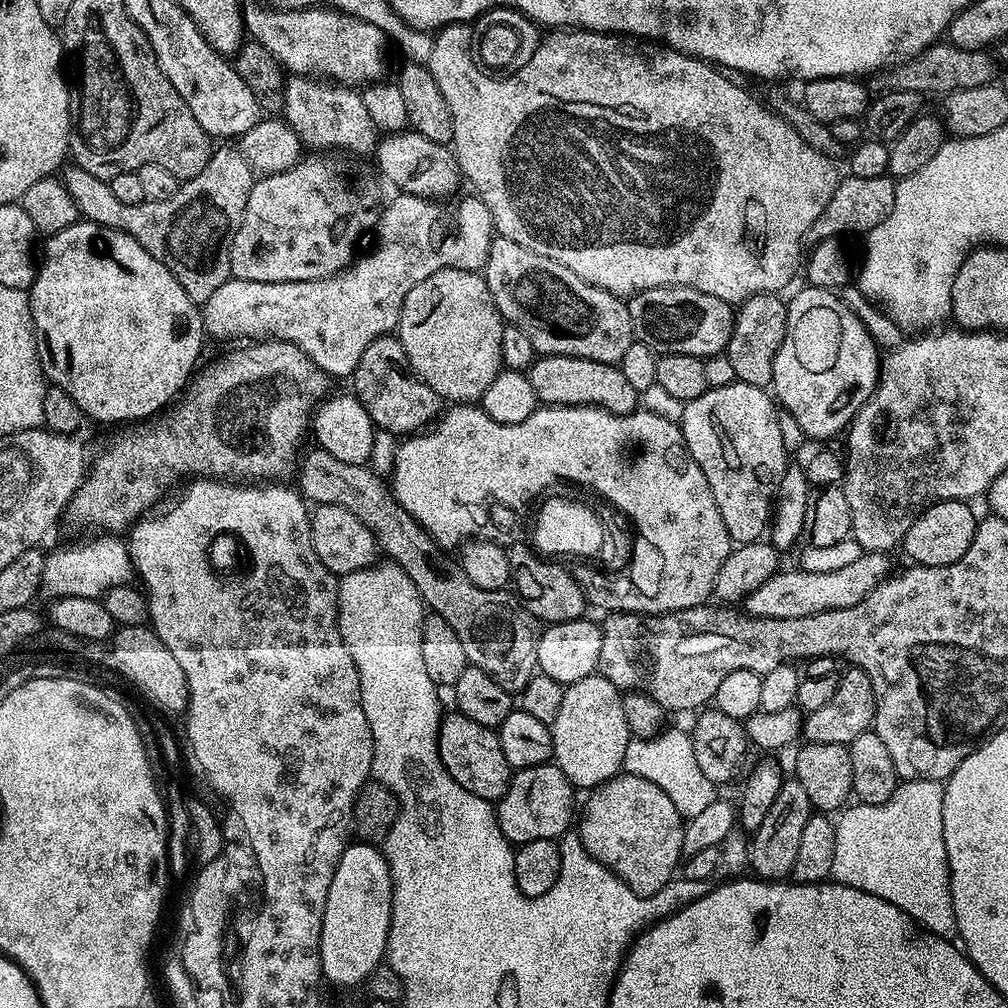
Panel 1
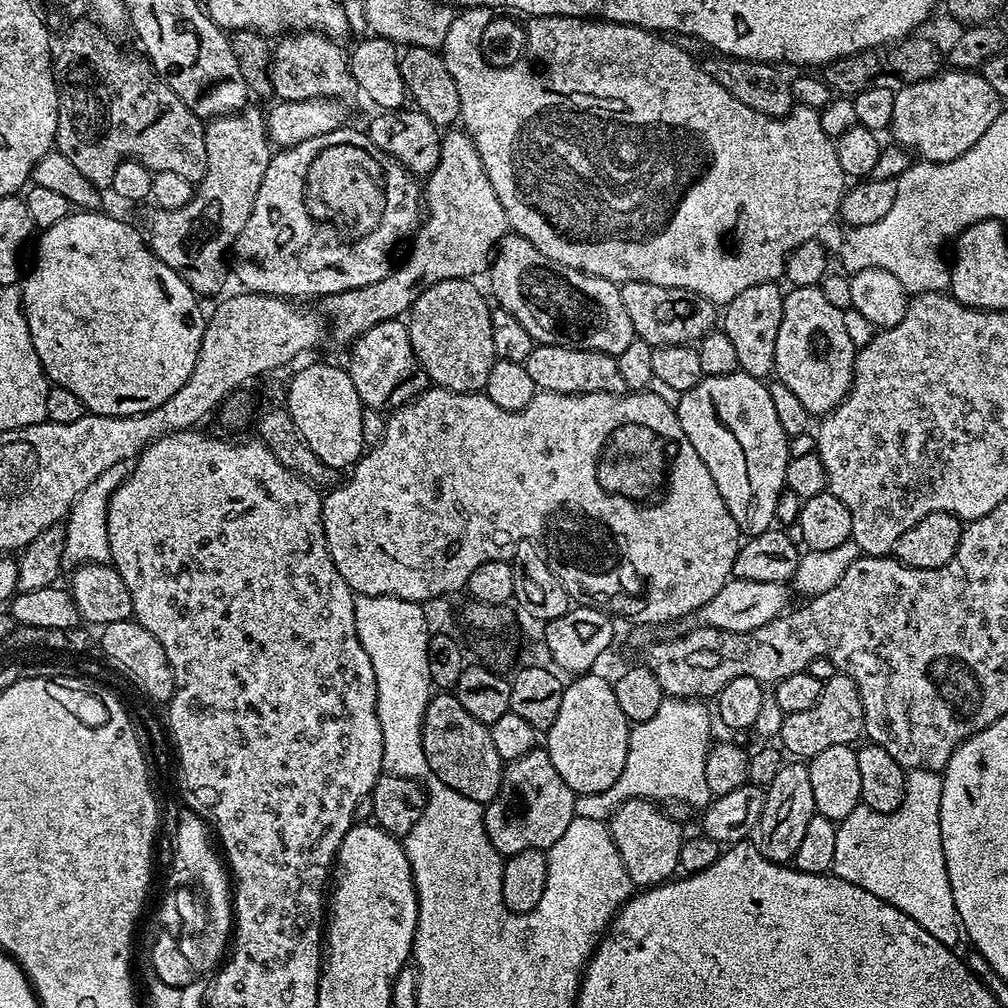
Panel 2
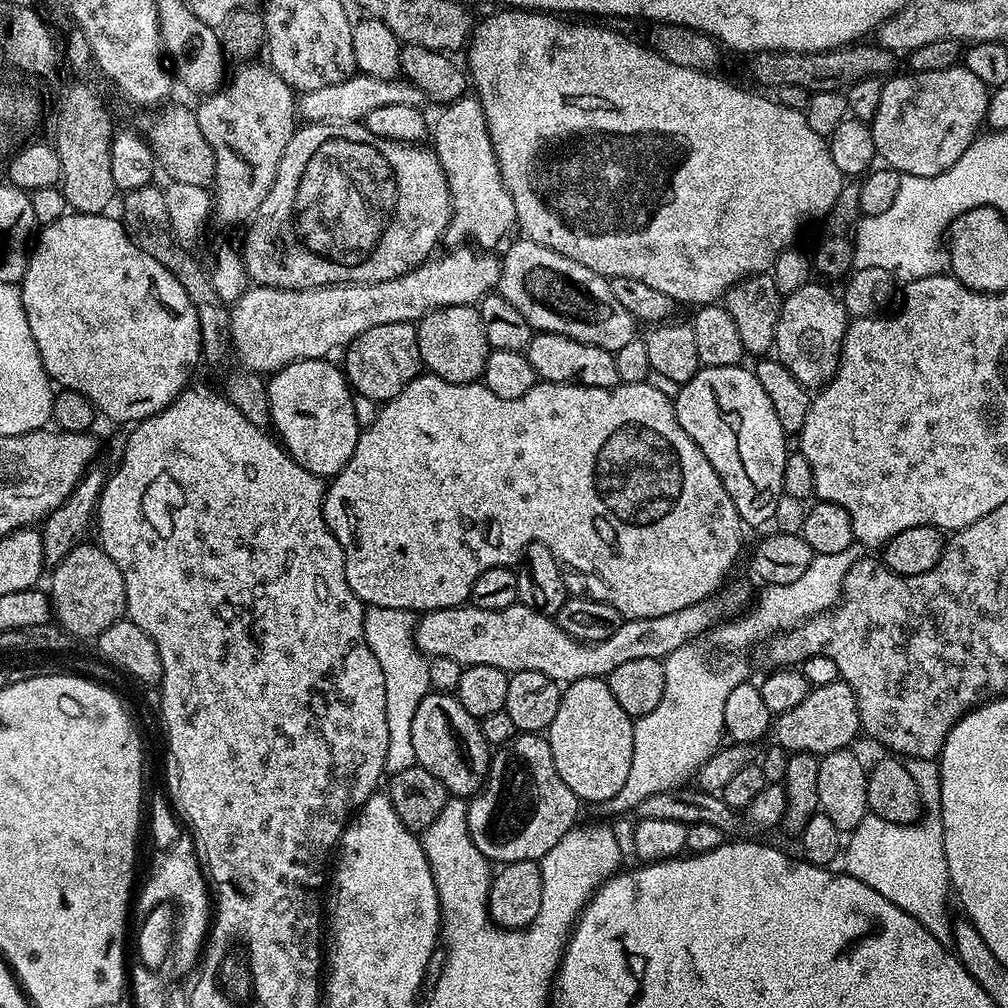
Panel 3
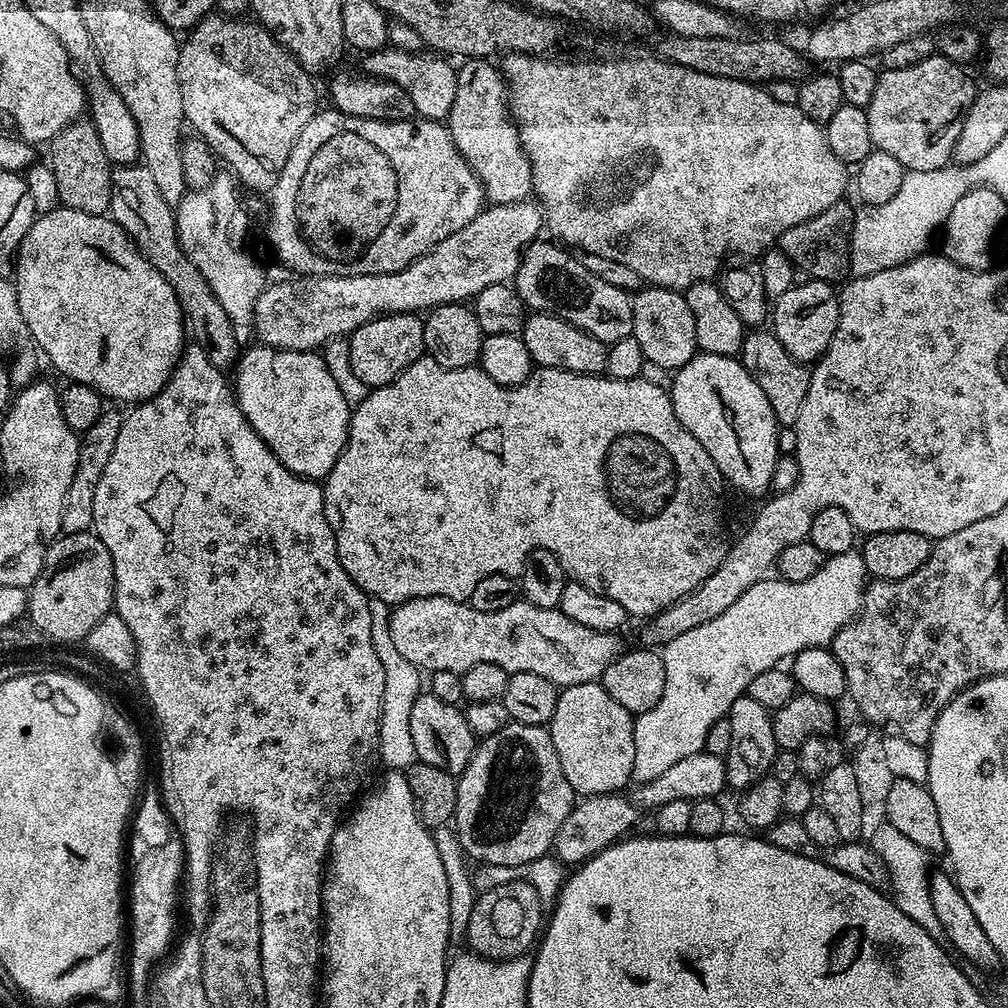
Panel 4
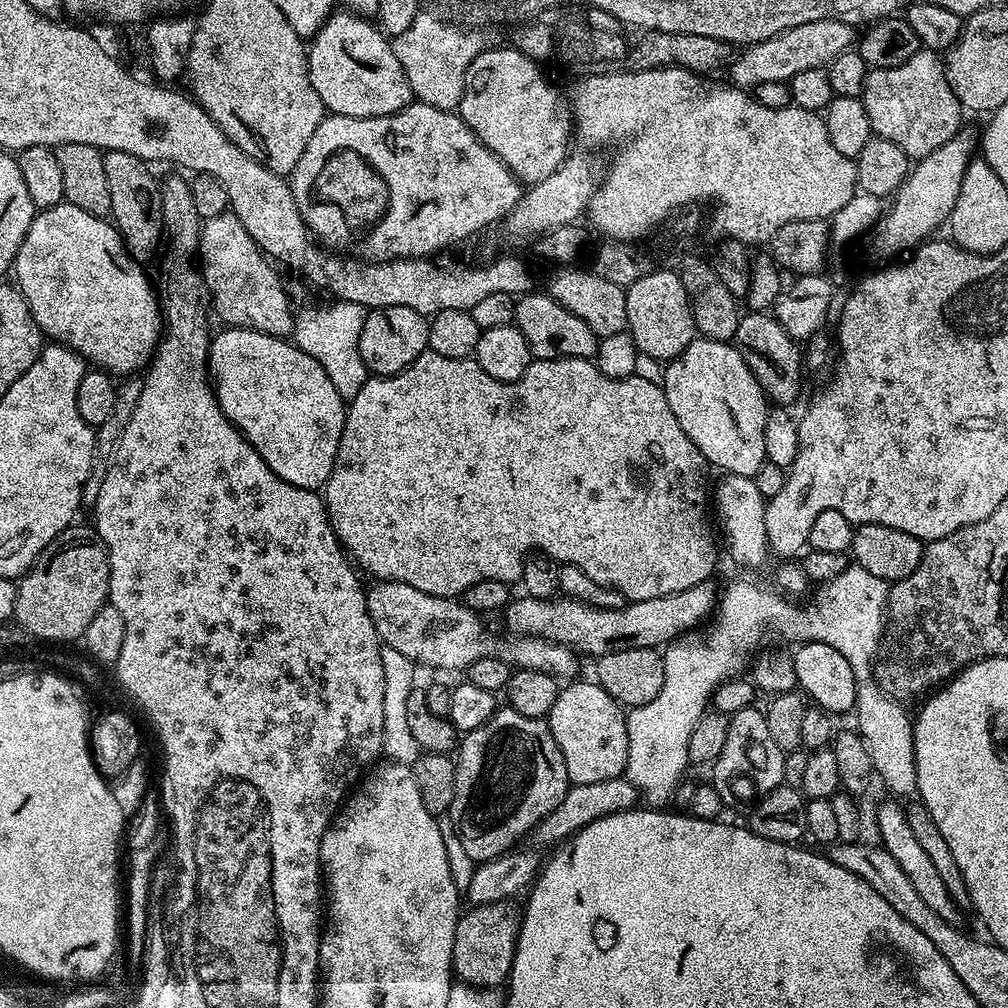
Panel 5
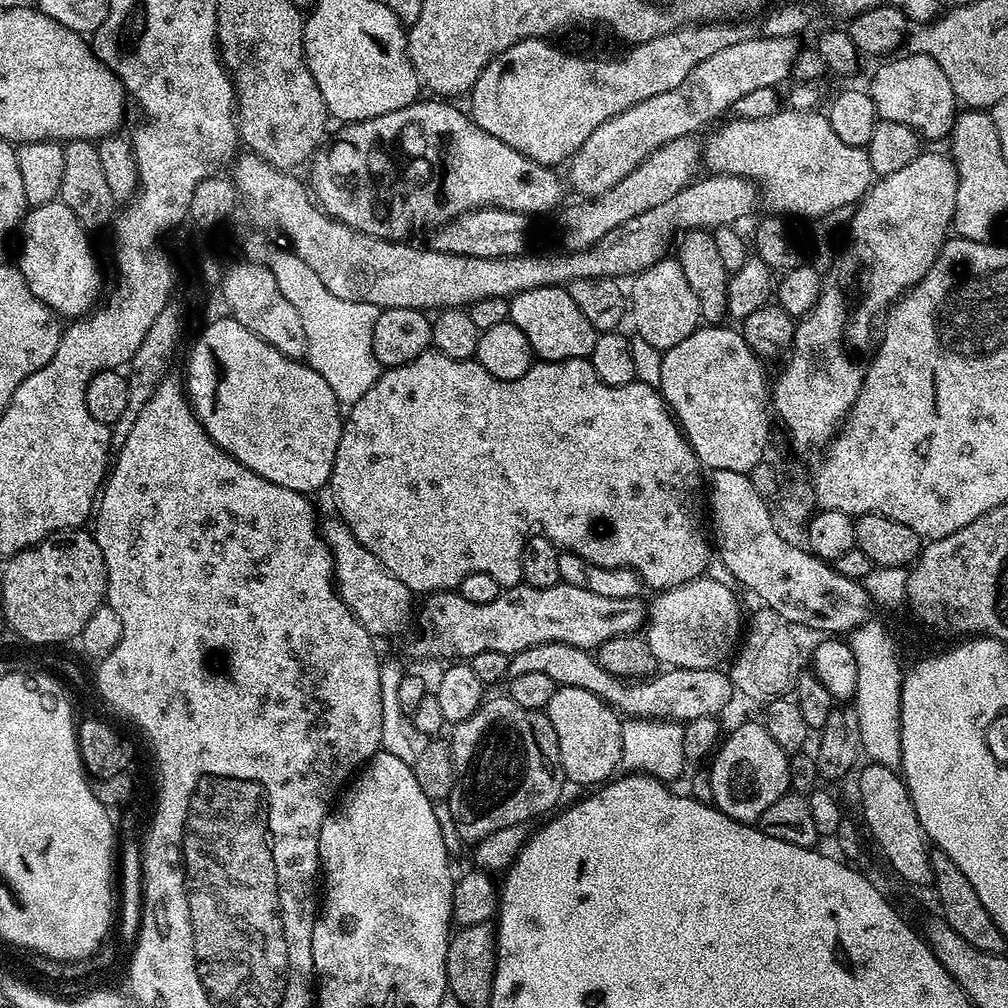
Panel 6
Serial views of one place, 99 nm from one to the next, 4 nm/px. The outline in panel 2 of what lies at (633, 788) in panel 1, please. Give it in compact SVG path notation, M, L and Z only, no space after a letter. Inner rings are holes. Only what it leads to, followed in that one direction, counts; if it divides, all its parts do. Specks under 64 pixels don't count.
M627 800L621 808L617 808L610 817L612 841L618 846L618 854L630 874L633 885L655 886L665 883L677 875L680 868L680 848L686 839L685 833L680 833L681 825L668 815L663 807L657 806L651 800Z

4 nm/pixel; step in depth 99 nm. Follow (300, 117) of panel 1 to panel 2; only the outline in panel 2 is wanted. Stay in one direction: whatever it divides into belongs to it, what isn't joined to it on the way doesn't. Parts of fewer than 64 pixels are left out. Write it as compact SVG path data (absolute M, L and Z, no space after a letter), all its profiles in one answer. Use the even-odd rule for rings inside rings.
M294 32L285 34L275 41L272 53L272 90L281 100L335 100L344 102L351 92L357 91L352 76L350 56L339 48L337 41L321 32Z

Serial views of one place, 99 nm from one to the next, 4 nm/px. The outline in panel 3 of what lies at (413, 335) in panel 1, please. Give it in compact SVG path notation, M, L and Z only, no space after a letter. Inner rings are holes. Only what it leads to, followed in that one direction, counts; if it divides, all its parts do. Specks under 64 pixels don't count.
M458 304L433 308L416 324L416 337L420 363L431 375L455 384L471 384L483 377L490 349L486 342L486 330L482 330L479 307Z

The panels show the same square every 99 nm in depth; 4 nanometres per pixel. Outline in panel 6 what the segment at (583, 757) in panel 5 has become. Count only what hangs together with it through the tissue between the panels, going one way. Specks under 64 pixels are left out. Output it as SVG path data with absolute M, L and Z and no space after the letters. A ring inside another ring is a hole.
M560 686L557 687L554 698L550 698L546 715L558 738L564 779L569 785L600 786L613 779L612 771L621 767L622 720L611 704L590 694L590 690Z

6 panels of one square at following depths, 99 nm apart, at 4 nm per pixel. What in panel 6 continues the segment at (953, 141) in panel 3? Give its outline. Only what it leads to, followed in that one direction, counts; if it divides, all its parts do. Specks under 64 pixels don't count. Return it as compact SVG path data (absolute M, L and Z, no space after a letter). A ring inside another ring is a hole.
M913 52L903 55L881 63L884 65L872 76L870 91L876 115L882 120L910 126L925 141L940 140L943 136L945 139L958 115L958 101L950 86L950 78L946 78L942 66L926 54Z

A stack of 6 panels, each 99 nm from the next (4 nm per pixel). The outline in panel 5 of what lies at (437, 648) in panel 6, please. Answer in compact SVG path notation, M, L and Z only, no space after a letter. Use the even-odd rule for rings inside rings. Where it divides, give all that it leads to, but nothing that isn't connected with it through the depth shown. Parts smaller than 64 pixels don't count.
M711 579L703 580L698 586L690 586L690 590L678 590L678 594L666 594L666 598L646 598L645 600L633 600L631 602L626 602L618 610L606 610L605 608L595 608L589 604L583 604L577 600L569 600L567 598L553 598L551 600L539 600L533 596L527 594L521 595L521 600L513 599L509 603L508 607L503 609L502 617L504 616L504 624L513 633L513 637L540 637L558 644L564 644L566 647L571 648L577 654L583 654L585 656L592 656L591 658L599 658L610 654L611 652L617 652L618 650L638 650L639 648L655 648L657 650L663 649L665 646L673 643L677 638L683 637L685 634L683 632L688 632L691 628L696 627L698 624L702 623L704 619L711 617L713 613L717 611L718 608L718 588L712 585L713 581Z

